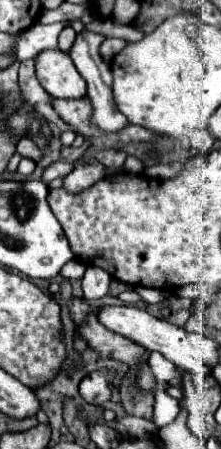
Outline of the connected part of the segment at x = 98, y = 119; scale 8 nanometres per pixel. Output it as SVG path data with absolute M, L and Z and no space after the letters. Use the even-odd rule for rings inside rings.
M84 29L84 31L76 37L76 41L74 41L74 45L72 45L72 49L70 49L70 57L72 57L72 61L74 61L76 69L78 69L78 73L84 77L84 81L86 81L86 85L88 85L88 99L90 99L90 103L92 103L90 123L92 123L94 127L98 127L100 131L104 131L104 133L118 133L118 131L122 131L122 129L128 125L128 121L126 121L126 117L118 111L118 107L116 107L116 103L114 103L114 97L112 97L112 73L110 73L108 63L102 61L100 53L98 53L98 47L100 47L100 43L102 43L104 39L106 39L104 35L90 33L90 31Z

